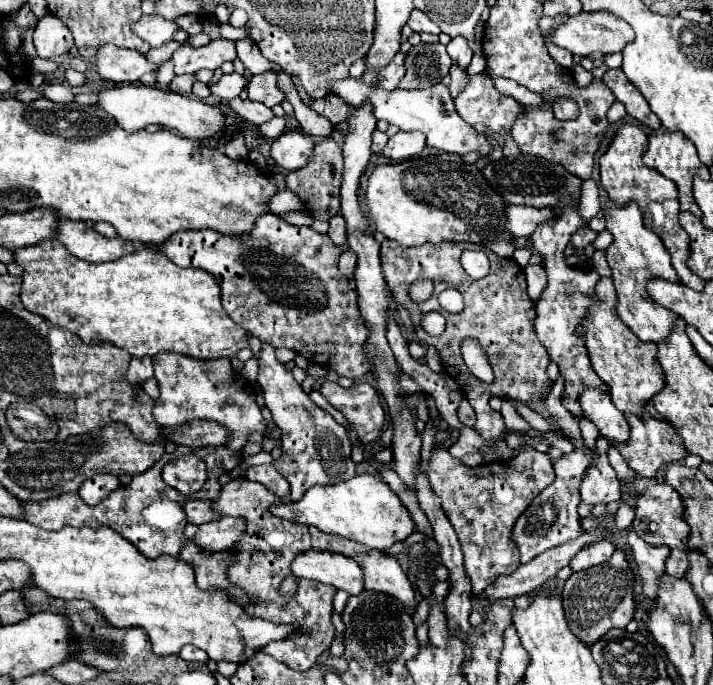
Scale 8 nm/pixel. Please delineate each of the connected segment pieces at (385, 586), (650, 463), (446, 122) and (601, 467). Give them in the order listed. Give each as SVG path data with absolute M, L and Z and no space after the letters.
M344 540L342 546L334 546L334 550L358 560L358 564L364 568L364 586L368 590L388 594L406 604L406 608L412 608L418 602L416 590L396 558L378 550L368 550L364 544L352 540Z
M646 410L642 412L642 416L636 414L626 414L628 426L630 426L630 438L626 442L612 442L624 456L624 460L628 462L628 466L644 478L654 478L660 466L666 466L670 462L678 462L682 458L686 458L686 448L680 440L680 436L676 434L676 430L672 428L672 424L668 424L666 420L658 420L652 418Z
M342 78L342 80L334 80L330 90L330 94L340 96L350 108L362 108L364 104L372 106L372 112L378 120L386 120L388 124L398 126L404 132L422 132L426 136L426 144L444 152L454 152L454 154L466 154L472 150L478 150L482 156L488 154L490 146L486 142L484 134L476 134L474 128L470 124L466 124L454 104L452 104L452 96L450 96L450 88L440 84L434 84L428 90L384 90L380 86L368 86L364 84L360 78Z
M599 436L596 440L596 447L600 452L600 460L596 466L588 468L586 478L582 480L580 486L580 498L586 504L608 504L614 500L620 500L620 480L614 472L614 468L606 460L606 448L609 442Z

